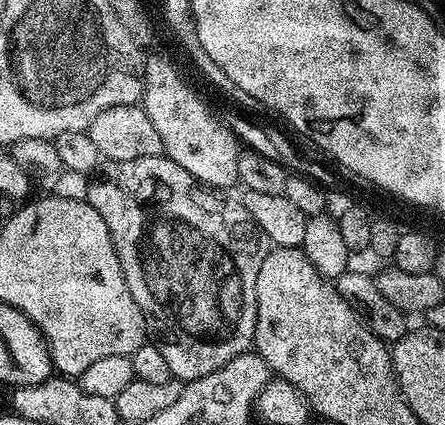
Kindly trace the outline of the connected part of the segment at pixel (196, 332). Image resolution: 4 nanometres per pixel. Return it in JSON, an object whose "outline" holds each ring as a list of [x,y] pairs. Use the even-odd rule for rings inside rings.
{"outline":[[[166,153],[153,157],[139,157],[133,161],[104,162],[91,181],[91,188],[85,192],[85,198],[93,205],[93,209],[97,209],[97,213],[101,213],[105,225],[109,225],[109,237],[113,237],[113,245],[117,249],[117,257],[125,273],[125,285],[129,285],[129,293],[133,301],[137,301],[137,309],[141,309],[150,342],[154,343],[157,349],[161,349],[172,376],[184,381],[205,377],[213,373],[213,369],[221,369],[221,365],[233,361],[233,357],[252,350],[257,325],[257,273],[261,273],[261,261],[265,261],[265,257],[273,250],[273,244],[267,240],[257,221],[249,217],[243,202],[238,198],[226,199],[223,196],[226,194],[203,186]]]}

